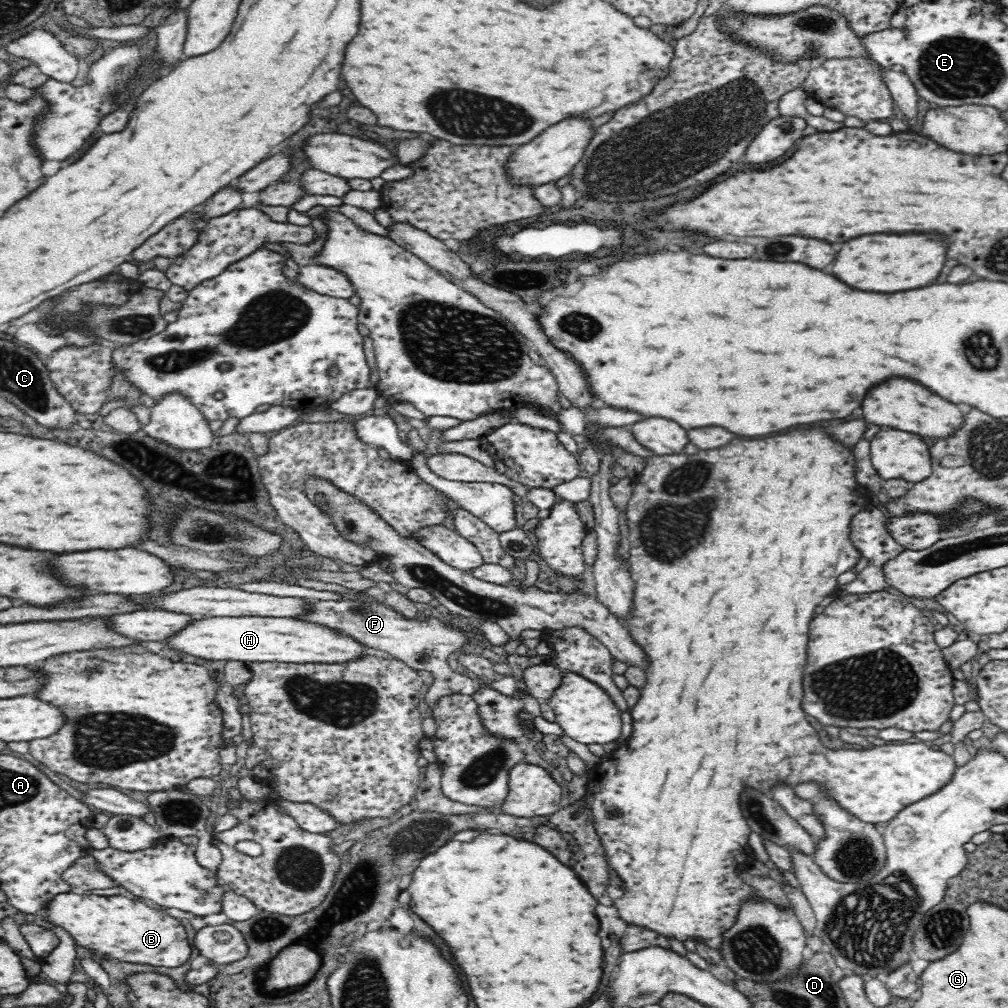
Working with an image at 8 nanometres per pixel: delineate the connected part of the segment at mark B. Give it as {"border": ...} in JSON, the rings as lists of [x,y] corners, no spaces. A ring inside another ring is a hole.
{"border":[[[61,893],[47,902],[44,906],[45,920],[55,927],[60,927],[74,939],[74,946],[90,948],[95,953],[110,959],[128,963],[150,964],[152,966],[165,966],[176,968],[182,966],[190,958],[190,944],[186,937],[186,930],[178,919],[162,917],[156,911],[156,905],[143,900],[130,899],[126,896],[96,896],[92,893]]]}

